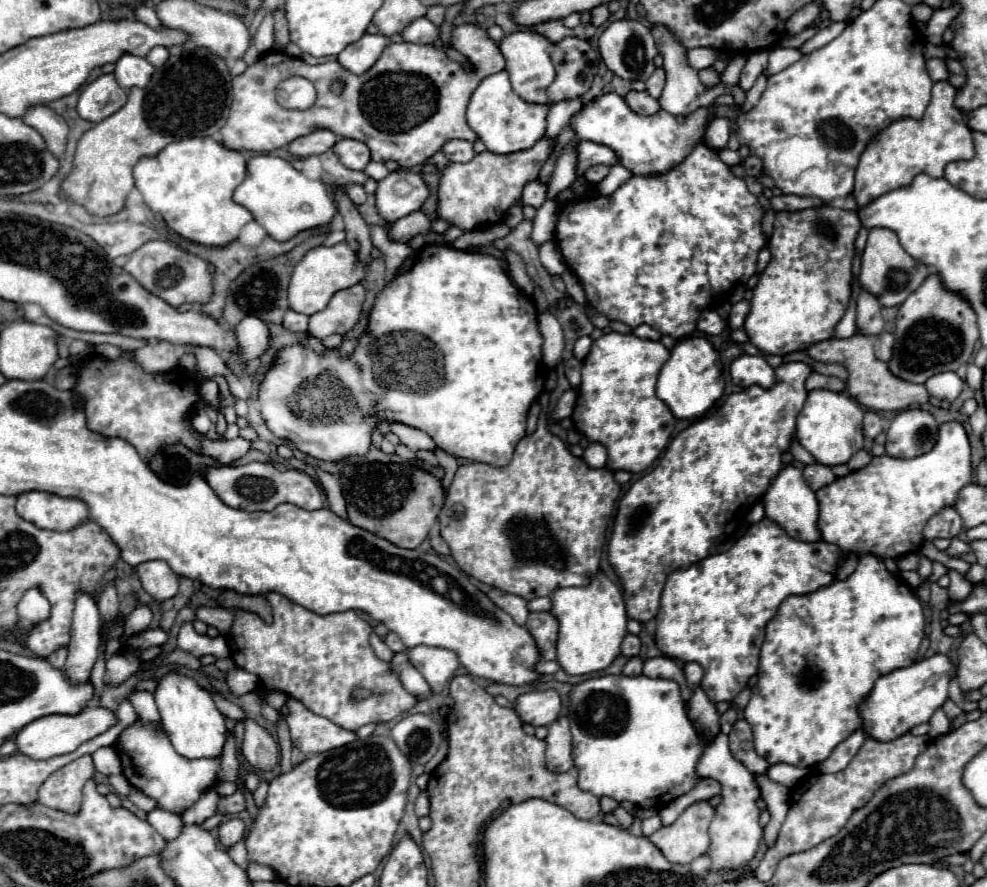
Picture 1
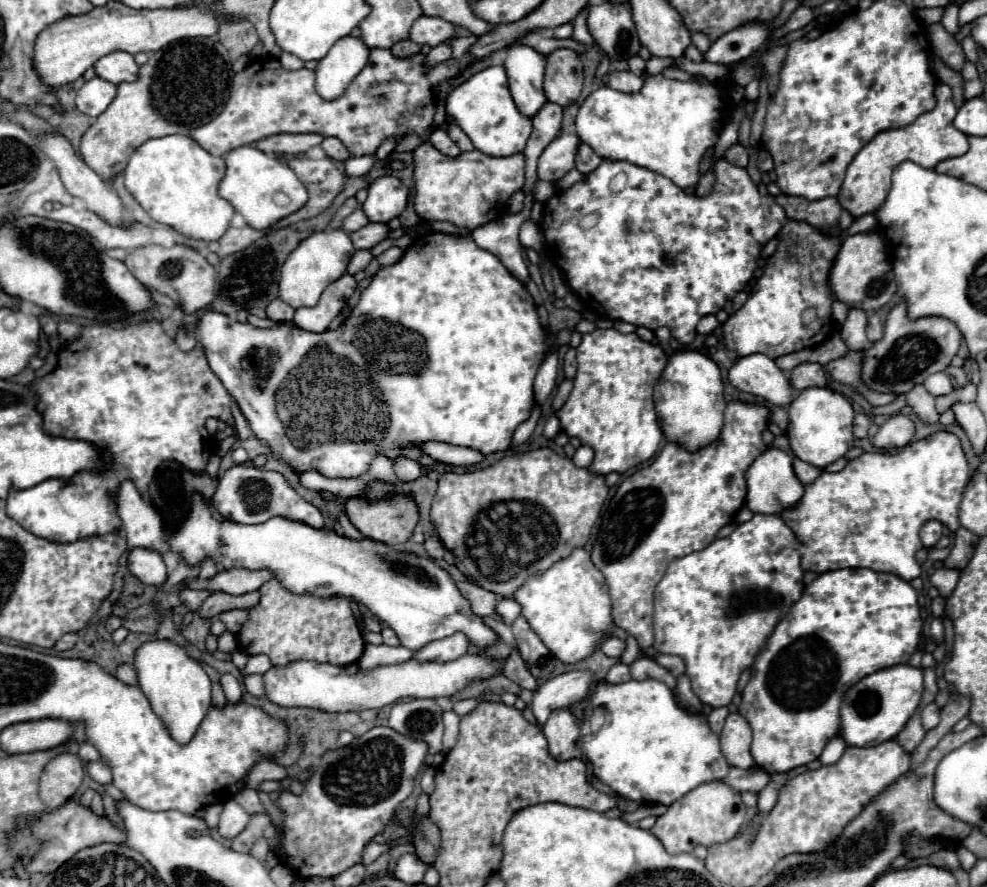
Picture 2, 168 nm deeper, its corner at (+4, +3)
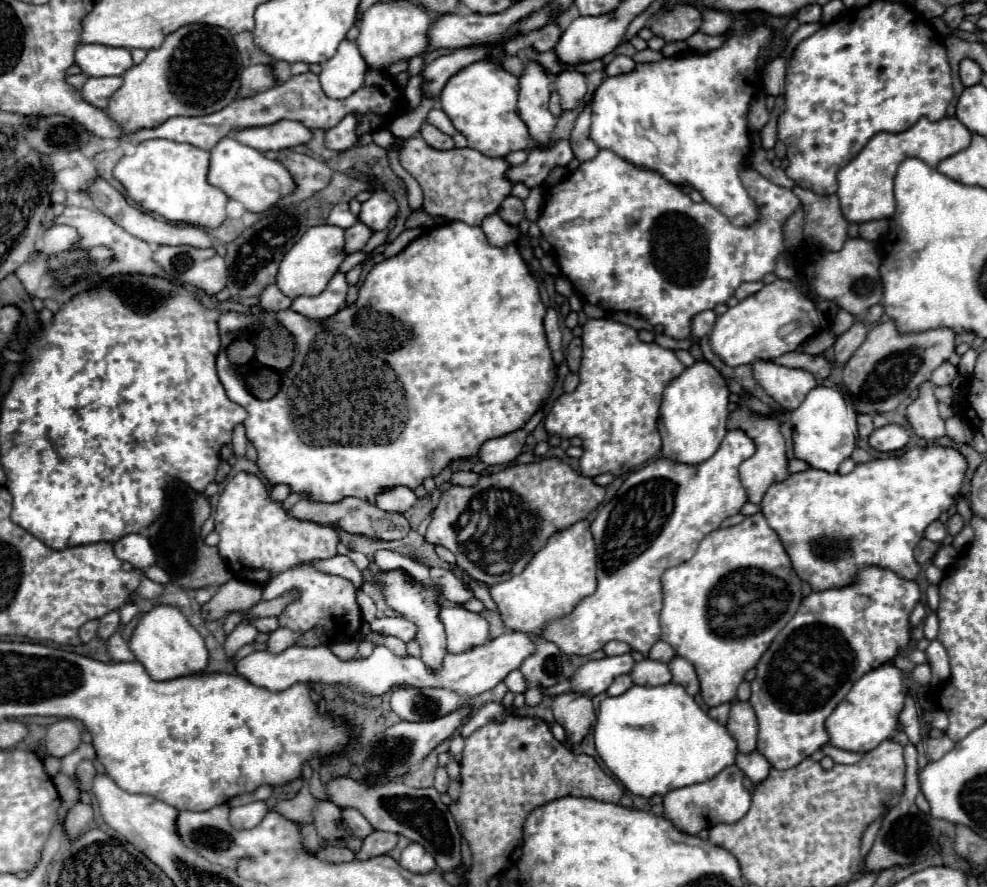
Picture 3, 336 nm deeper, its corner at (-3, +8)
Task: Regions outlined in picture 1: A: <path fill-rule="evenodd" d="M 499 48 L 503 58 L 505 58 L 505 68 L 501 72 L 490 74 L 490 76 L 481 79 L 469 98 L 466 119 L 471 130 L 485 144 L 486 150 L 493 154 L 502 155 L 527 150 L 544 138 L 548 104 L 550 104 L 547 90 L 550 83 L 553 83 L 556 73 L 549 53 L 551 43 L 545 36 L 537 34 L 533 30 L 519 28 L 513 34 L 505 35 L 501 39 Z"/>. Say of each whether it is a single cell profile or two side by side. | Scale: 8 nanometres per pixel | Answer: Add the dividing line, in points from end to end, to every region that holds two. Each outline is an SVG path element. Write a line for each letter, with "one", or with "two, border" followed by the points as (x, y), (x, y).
A: two, border (504, 69), (509, 78), (510, 86), (523, 99), (531, 103), (545, 103), (547, 105)

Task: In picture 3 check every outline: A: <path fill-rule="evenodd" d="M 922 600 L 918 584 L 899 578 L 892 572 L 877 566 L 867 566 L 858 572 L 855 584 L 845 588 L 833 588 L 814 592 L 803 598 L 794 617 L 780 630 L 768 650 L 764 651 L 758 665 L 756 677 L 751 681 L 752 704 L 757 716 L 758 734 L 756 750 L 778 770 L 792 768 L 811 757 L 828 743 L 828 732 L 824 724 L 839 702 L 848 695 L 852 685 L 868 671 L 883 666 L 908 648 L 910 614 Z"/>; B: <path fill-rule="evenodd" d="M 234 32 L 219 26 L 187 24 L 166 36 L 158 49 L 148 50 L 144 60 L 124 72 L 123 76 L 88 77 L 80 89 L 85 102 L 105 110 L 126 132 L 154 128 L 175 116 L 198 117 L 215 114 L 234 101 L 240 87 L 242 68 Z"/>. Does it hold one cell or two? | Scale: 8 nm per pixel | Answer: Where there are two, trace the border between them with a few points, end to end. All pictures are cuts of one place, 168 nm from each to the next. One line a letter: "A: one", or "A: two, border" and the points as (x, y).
A: one
B: two, border (122, 76), (121, 84), (109, 98), (105, 109)

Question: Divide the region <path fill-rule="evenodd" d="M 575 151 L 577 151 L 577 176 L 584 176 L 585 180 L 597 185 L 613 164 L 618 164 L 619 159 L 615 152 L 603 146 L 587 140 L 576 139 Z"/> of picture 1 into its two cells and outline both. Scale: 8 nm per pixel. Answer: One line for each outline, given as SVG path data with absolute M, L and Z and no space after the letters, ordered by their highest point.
M576 139L575 151L577 151L576 174L578 177L584 176L587 169L595 164L605 164L611 167L619 162L613 150L595 142Z
M595 164L595 166L591 166L591 168L587 169L584 173L585 180L591 184L597 185L607 173L609 173L609 166L605 166L605 164Z

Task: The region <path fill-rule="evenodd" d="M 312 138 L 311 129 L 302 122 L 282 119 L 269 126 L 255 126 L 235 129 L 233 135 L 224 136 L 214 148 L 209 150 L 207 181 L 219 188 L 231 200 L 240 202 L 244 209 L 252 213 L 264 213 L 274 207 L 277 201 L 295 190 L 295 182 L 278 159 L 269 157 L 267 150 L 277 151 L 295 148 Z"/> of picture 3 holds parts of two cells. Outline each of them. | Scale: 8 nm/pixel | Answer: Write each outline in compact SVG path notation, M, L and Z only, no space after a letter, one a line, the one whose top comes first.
M282 119L269 126L235 129L233 136L241 144L251 146L263 154L273 150L272 154L276 155L279 150L306 144L312 138L312 132L302 122Z
M233 135L224 136L214 148L209 150L207 181L219 188L231 200L240 202L244 209L252 213L264 213L274 207L277 201L295 190L295 182L278 159L269 157L251 146L238 142Z

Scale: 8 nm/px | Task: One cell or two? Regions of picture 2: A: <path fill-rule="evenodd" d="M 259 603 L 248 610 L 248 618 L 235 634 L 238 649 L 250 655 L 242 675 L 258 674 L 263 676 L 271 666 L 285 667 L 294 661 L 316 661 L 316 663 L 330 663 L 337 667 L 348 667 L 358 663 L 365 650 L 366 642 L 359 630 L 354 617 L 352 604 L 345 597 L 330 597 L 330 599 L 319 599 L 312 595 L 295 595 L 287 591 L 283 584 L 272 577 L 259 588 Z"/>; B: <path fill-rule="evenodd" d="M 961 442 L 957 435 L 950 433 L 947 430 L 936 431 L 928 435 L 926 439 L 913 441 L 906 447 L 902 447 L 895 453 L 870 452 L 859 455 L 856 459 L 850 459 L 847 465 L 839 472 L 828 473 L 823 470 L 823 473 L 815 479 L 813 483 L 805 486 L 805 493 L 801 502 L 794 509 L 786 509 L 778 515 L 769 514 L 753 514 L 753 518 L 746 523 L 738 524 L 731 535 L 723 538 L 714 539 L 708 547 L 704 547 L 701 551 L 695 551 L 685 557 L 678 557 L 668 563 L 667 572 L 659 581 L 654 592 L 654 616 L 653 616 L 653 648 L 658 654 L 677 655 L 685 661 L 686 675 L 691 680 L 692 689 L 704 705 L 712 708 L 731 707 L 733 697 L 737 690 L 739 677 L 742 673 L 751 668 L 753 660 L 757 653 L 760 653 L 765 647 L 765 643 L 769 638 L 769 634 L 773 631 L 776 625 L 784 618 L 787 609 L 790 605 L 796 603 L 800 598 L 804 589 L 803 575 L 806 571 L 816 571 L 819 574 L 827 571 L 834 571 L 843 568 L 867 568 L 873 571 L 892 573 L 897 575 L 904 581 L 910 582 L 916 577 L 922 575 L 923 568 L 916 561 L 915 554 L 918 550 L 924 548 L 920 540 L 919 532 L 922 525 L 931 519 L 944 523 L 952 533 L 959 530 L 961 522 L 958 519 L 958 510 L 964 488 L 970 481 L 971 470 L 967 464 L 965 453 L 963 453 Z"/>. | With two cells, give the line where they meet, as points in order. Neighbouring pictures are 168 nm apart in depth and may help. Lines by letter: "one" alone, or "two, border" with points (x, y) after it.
A: two, border (250, 656), (252, 654), (264, 653), (272, 665)
B: two, border (777, 516), (801, 543), (800, 566), (805, 571)

